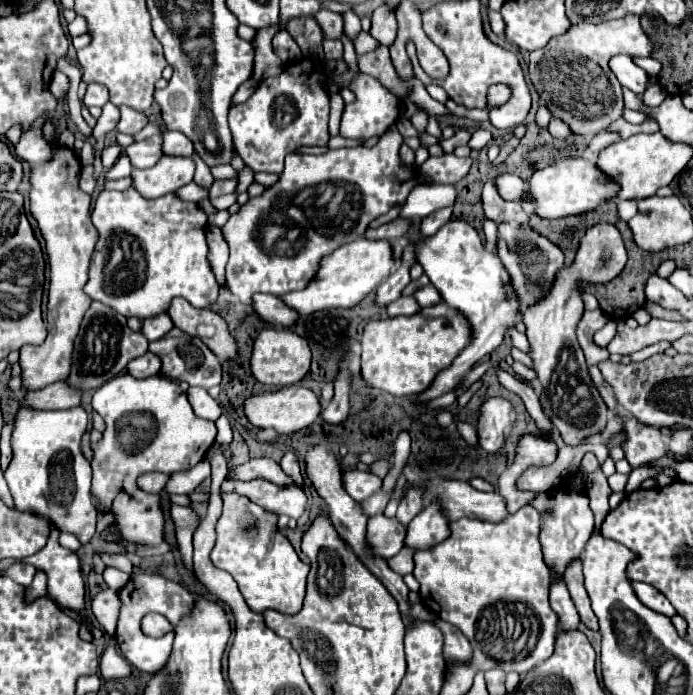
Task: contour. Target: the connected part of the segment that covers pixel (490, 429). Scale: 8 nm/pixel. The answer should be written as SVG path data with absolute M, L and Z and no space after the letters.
M490 398L482 406L482 418L478 424L480 446L488 454L496 454L504 446L504 428L510 426L512 406L504 398Z

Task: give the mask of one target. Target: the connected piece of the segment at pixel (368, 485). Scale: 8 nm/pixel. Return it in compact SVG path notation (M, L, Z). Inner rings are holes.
M348 470L348 472L342 472L342 486L352 496L352 500L360 502L372 496L372 492L376 492L382 486L382 482L378 476L372 476L370 472Z

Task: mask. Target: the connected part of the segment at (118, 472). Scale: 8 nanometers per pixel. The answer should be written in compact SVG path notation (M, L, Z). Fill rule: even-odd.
M120 374L112 378L108 384L100 386L92 398L92 408L104 418L106 430L102 432L100 442L92 444L92 498L98 514L112 514L114 520L108 524L108 532L118 538L116 544L126 552L132 552L138 558L152 558L170 552L170 546L164 540L164 524L166 514L162 508L160 494L146 494L138 488L136 480L146 472L162 472L174 474L182 470L190 470L194 462L202 462L206 458L208 448L214 444L216 426L214 422L202 420L194 416L192 406L180 386L164 376L150 376L144 380L136 380L128 374Z

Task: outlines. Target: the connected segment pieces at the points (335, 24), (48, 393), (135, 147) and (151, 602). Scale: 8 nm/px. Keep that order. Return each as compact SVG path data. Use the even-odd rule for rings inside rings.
M320 10L318 14L314 14L324 38L332 38L332 40L338 40L342 38L344 34L344 20L342 20L342 14L336 14L336 12L330 12L330 10Z
M54 382L42 390L26 392L20 400L20 406L38 408L38 410L56 410L56 408L72 408L80 404L80 392L72 392L64 382Z
M152 136L152 138L146 138L142 142L134 142L128 148L124 148L132 166L134 168L148 168L148 166L156 164L156 160L162 156L160 154L160 140L162 140L162 136Z
M148 572L132 574L128 584L118 594L120 594L120 600L122 600L118 628L116 628L116 640L118 640L120 652L122 652L124 658L128 658L128 662L136 670L146 672L146 674L156 674L158 670L162 670L168 664L168 658L170 658L170 652L172 652L174 632L168 632L162 638L144 636L142 630L140 630L142 616L146 616L148 612L158 612L158 614L166 616L172 626L176 626L184 616L190 614L190 610L194 608L196 596L188 588L184 588L182 584L172 582L172 580L164 578L162 574L148 574Z

